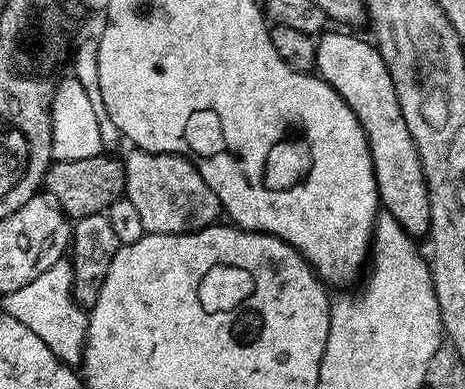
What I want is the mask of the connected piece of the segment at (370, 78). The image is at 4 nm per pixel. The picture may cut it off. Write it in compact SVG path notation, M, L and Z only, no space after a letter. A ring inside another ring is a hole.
M328 29L317 38L317 46L322 48L316 61L317 74L343 97L358 117L367 135L372 163L416 163L417 147L406 128L393 78L382 61L380 51L369 40L366 42L354 33L340 31L343 30Z

